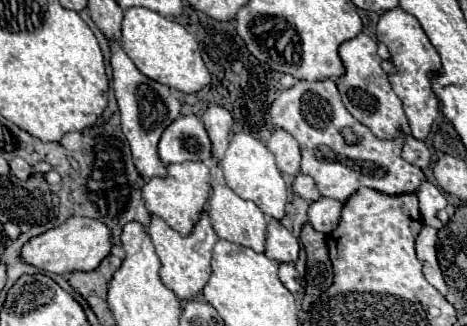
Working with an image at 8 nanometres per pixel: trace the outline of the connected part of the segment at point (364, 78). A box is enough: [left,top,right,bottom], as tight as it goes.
[336,33,432,169]

